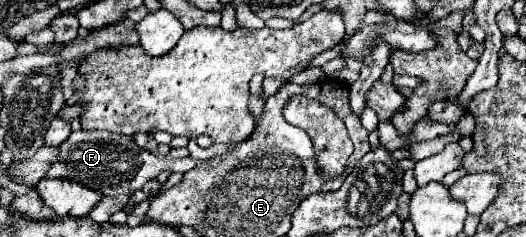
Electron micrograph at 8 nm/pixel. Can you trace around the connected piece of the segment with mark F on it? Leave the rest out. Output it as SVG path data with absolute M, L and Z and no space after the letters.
M79 130L79 132L73 132L59 146L59 158L57 162L51 164L47 178L67 178L93 188L103 196L121 196L121 194L131 194L135 190L141 190L147 180L157 178L157 174L163 170L185 174L195 166L199 166L199 160L193 160L191 156L181 160L159 158L139 148L133 142L133 138L127 138L127 136L111 134L107 130Z

